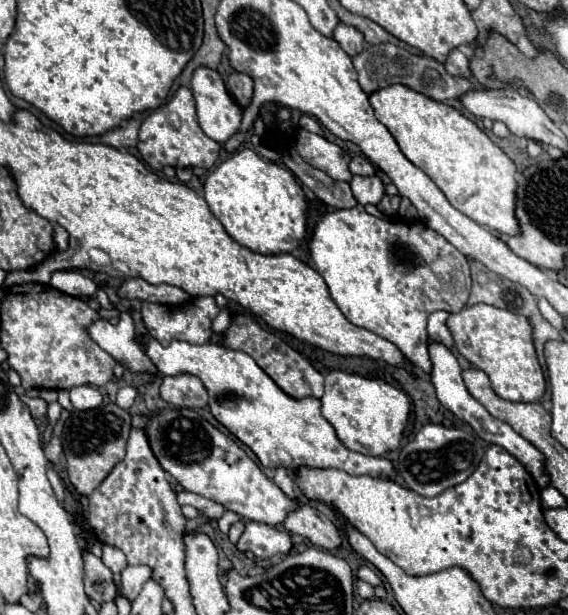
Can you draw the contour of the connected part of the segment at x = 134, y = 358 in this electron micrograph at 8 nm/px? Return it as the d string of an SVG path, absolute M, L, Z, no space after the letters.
M121 313L117 323L99 319L89 327L93 341L123 363L129 371L157 371L151 359L141 351L135 341L133 319L129 313Z

